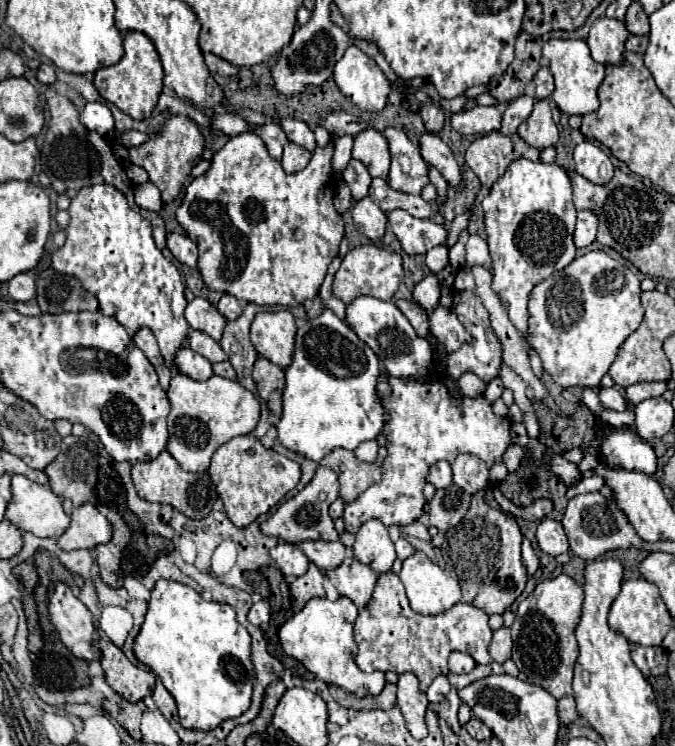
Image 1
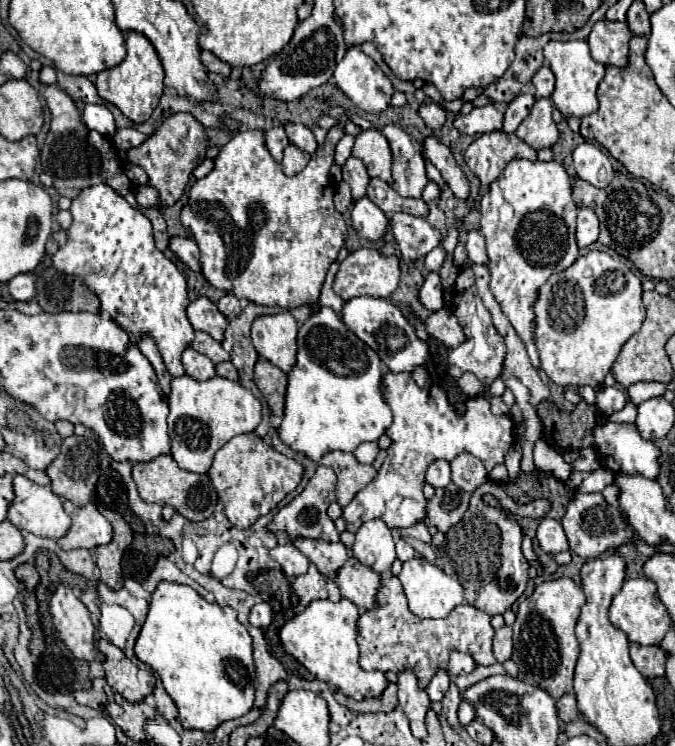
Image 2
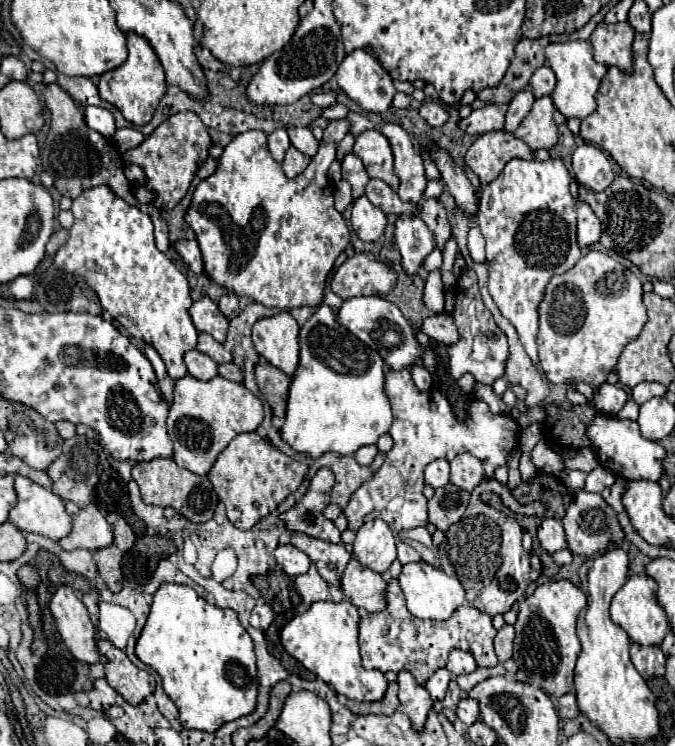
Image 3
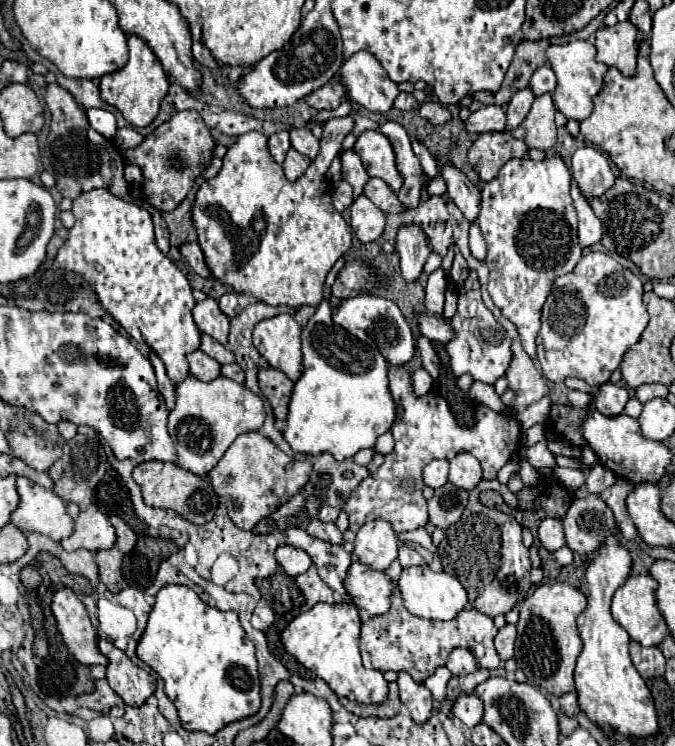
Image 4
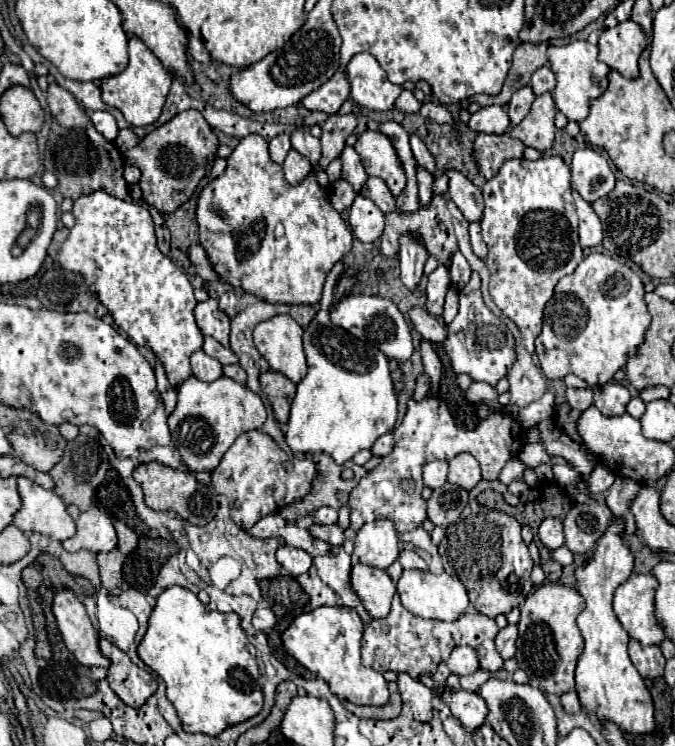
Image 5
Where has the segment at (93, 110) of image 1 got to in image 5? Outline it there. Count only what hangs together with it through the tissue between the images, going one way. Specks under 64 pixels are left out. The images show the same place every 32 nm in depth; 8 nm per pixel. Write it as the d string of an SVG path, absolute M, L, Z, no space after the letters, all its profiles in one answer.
M92 112L92 124L94 128L108 140L108 142L114 142L116 136L118 136L118 124L116 124L116 118L110 114L110 112Z

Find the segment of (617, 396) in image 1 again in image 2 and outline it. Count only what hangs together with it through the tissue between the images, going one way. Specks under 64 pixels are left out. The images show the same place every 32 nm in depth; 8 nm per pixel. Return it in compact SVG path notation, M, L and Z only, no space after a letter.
M600 386L596 390L596 408L598 412L610 414L610 412L618 412L620 408L624 408L626 404L626 394L616 388L616 386Z

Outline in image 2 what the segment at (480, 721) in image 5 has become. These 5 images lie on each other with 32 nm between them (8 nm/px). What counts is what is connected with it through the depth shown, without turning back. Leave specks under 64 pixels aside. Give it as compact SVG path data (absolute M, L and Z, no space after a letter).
M462 700L460 706L458 706L458 720L460 720L460 724L468 726L474 718L476 718L476 706L472 702L468 702L468 700Z

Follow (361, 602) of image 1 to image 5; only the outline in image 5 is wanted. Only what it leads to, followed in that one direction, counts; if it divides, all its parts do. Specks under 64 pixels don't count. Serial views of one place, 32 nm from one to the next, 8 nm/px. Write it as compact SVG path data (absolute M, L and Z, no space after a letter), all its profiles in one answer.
M364 564L352 566L352 590L360 596L364 608L372 618L386 618L396 594L396 584L386 570L378 570Z

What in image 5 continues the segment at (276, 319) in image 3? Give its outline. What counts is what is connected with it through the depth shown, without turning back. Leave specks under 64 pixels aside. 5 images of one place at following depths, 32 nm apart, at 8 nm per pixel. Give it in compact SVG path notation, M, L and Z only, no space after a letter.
M278 314L254 328L254 344L268 360L274 372L284 374L298 384L306 372L306 352L302 342L304 330L288 314Z

